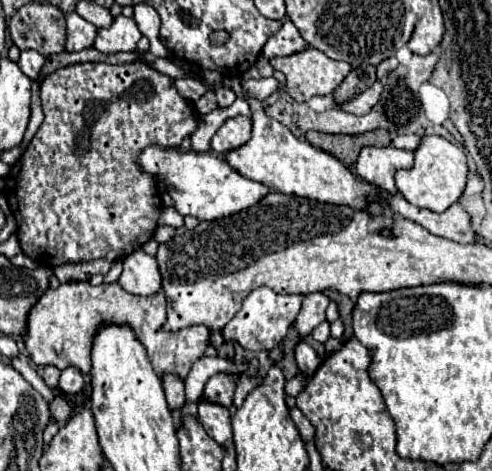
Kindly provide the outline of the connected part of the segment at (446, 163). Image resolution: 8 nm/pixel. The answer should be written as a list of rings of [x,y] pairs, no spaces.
[[[424,137],[420,147],[414,151],[414,167],[408,171],[396,173],[396,187],[398,191],[412,203],[430,211],[446,211],[446,207],[454,205],[460,195],[464,193],[466,179],[468,179],[468,161],[460,147],[446,141],[444,137]]]

